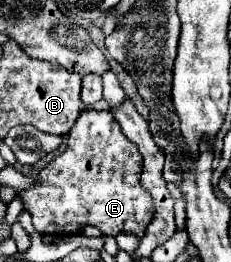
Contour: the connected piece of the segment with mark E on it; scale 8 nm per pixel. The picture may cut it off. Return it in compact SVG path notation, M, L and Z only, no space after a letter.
M87 108L79 114L75 126L67 134L67 148L57 158L53 158L41 172L33 176L33 186L29 190L21 190L19 198L23 206L33 216L33 226L41 234L51 236L71 236L83 232L87 226L97 226L105 236L119 236L119 234L135 234L137 238L145 236L145 228L153 220L155 206L149 192L139 182L143 158L139 150L123 136L117 120L111 116L109 110L95 110Z

